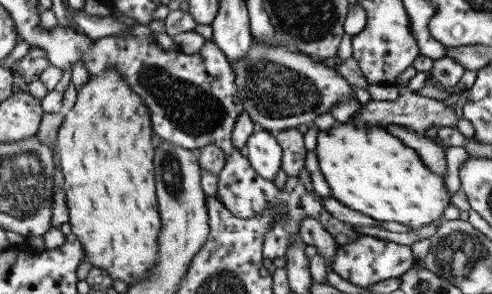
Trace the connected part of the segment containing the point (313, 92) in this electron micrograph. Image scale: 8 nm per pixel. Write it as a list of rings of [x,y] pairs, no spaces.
[[[253,36],[248,56],[232,66],[238,97],[244,111],[264,131],[280,133],[302,124],[312,125],[316,116],[326,114],[336,103],[354,96],[350,84],[335,68],[328,68],[319,59],[291,51],[284,45],[263,45]]]

